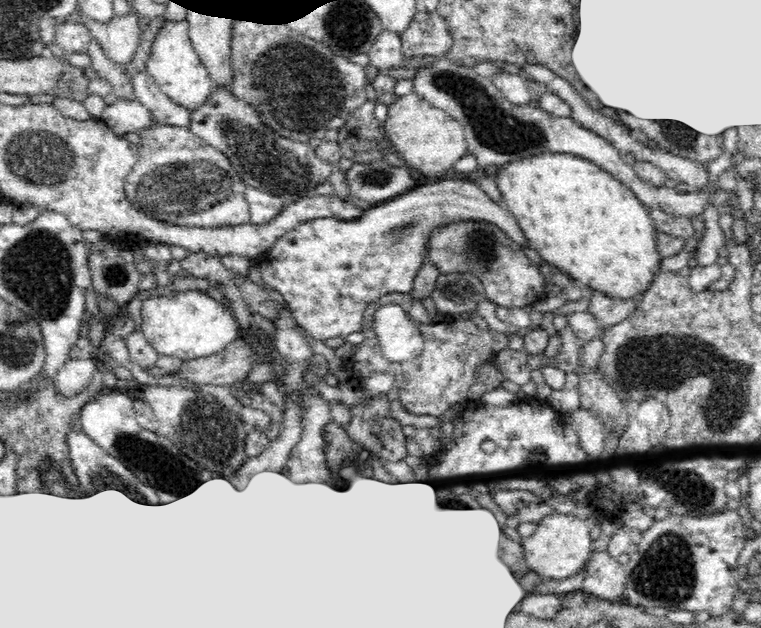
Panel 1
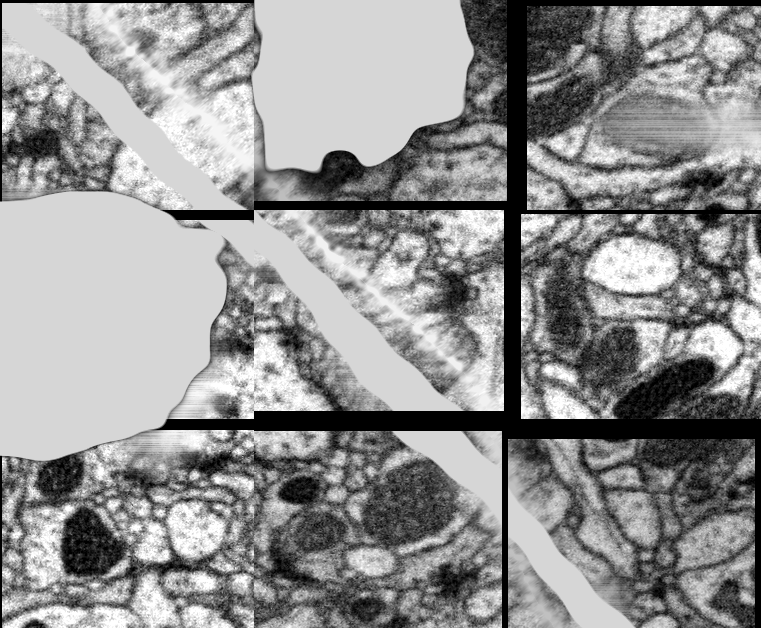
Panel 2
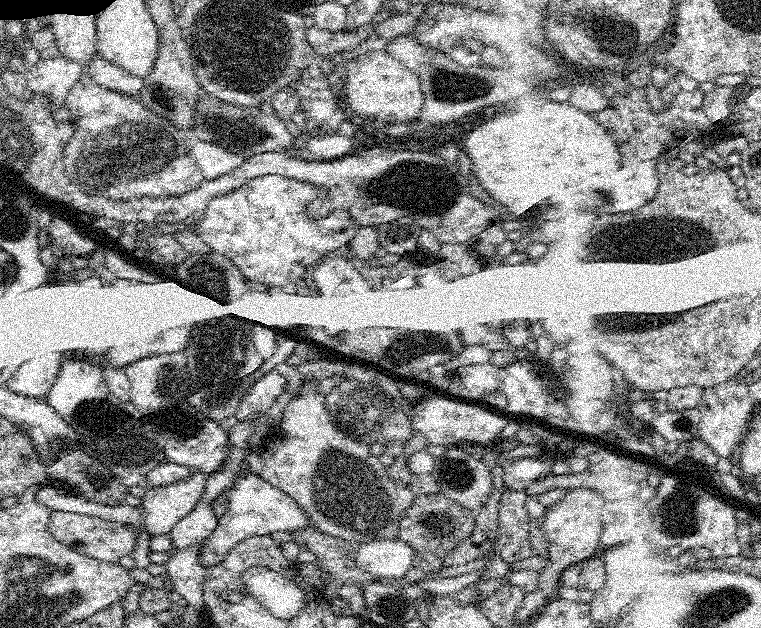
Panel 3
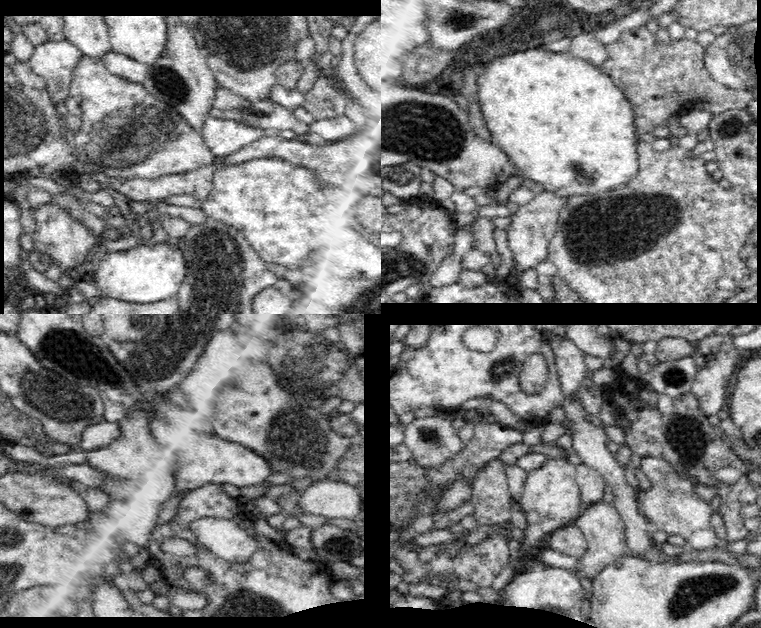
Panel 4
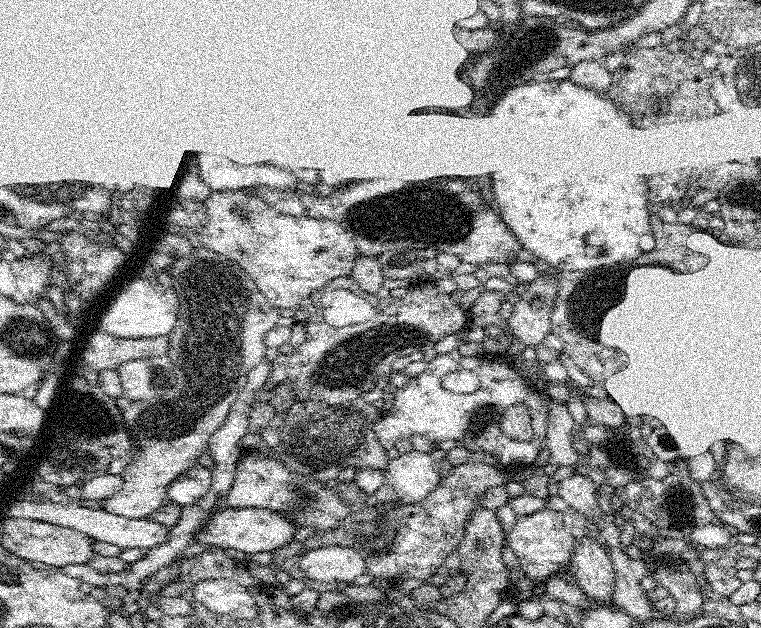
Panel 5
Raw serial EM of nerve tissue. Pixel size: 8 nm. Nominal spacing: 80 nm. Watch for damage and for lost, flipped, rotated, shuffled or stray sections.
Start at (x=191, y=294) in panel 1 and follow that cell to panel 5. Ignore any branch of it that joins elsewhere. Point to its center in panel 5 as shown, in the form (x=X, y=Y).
(x=138, y=307)

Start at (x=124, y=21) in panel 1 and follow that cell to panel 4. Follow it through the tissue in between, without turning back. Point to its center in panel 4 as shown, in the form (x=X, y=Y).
(x=85, y=25)

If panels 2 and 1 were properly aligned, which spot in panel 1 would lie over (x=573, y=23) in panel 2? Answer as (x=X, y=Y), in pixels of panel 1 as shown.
(x=264, y=87)

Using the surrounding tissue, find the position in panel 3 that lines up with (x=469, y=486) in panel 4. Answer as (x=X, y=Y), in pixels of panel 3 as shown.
(x=492, y=526)

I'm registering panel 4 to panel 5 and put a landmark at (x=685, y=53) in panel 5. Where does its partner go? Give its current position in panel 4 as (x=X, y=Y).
(x=677, y=34)

